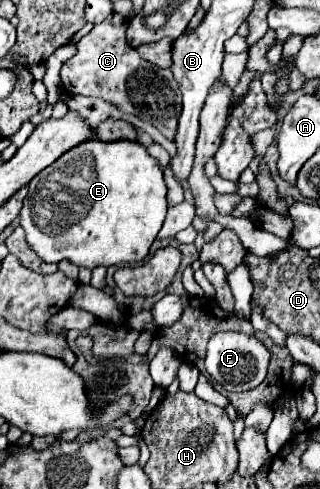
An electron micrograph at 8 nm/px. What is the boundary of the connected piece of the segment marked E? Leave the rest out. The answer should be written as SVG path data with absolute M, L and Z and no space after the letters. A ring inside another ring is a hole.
M90 137L90 141L82 141L82 145L76 145L74 149L70 149L66 155L62 155L58 161L54 161L50 167L46 167L44 171L40 171L40 173L30 181L30 185L28 185L28 195L26 195L24 207L22 207L22 211L20 211L20 225L22 225L24 231L26 231L26 241L30 243L30 247L38 253L40 259L44 259L44 261L48 261L48 263L58 263L58 261L62 261L62 259L68 259L68 261L72 261L74 265L78 265L78 267L88 267L88 269L94 269L94 267L98 267L98 265L110 267L110 265L122 265L122 263L138 263L138 261L142 261L142 259L148 255L148 251L150 251L150 247L152 247L152 243L154 243L154 239L156 239L156 235L158 235L158 231L160 231L160 227L162 227L162 221L164 221L166 211L168 211L166 193L168 193L168 187L166 187L166 183L164 183L164 173L162 173L162 169L160 169L160 163L158 163L158 159L154 159L154 157L148 153L148 149L146 149L140 141L108 141L108 143L106 143L106 141L98 141L96 137ZM56 179L66 179L66 185L64 185L64 187L56 185Z

